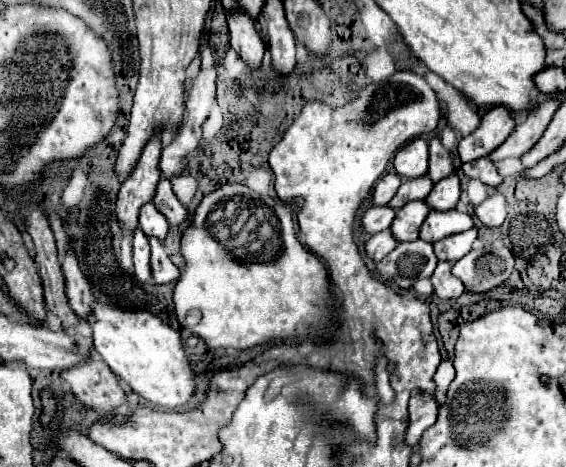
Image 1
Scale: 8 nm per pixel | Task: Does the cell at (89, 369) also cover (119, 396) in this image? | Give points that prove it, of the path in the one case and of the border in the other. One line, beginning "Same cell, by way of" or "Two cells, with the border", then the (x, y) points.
Same cell, by way of (92, 388), (119, 392)

